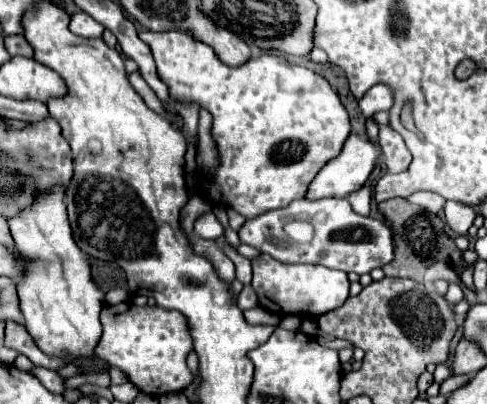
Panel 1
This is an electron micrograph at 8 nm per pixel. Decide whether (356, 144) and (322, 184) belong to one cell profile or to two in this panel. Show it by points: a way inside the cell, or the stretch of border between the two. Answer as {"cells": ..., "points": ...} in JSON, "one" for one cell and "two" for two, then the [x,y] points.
{"cells":"one","points":[[342,164]]}

